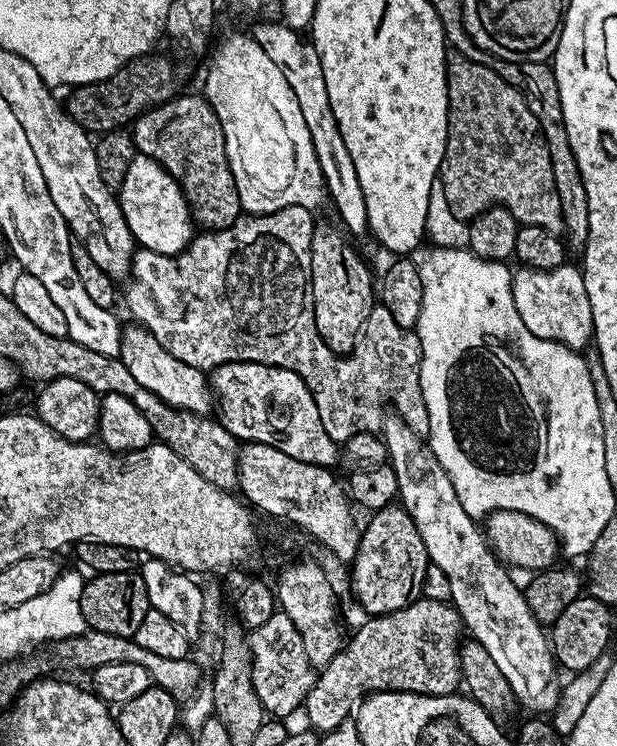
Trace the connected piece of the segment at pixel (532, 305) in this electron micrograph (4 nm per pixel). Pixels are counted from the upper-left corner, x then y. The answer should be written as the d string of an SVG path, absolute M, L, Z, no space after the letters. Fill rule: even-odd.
M565 262L556 269L517 267L512 273L512 293L518 318L526 322L530 334L577 350L593 343L590 297L586 295L583 271L577 265L575 268Z

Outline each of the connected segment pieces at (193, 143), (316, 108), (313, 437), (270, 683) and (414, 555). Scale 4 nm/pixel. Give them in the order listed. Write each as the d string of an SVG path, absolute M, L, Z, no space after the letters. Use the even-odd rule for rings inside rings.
M177 94L164 104L149 108L130 124L130 133L137 153L158 162L179 182L193 221L201 229L225 228L240 217L238 186L234 186L222 122L218 122L218 114L214 114L203 95Z
M256 22L250 29L250 35L258 42L258 46L262 46L262 50L266 50L266 55L274 62L274 66L282 70L286 82L290 82L290 88L294 90L294 98L298 98L302 119L306 122L306 130L310 130L314 150L318 154L330 204L332 200L337 214L340 215L339 223L346 229L349 237L367 237L368 215L366 198L362 198L362 182L358 182L358 174L354 174L354 162L350 159L350 150L346 150L346 142L342 142L338 122L334 122L334 110L330 110L330 98L326 94L326 77L322 74L322 58L318 56L318 50L311 42L304 41L303 44L300 41L301 33L289 28L283 22Z
M235 360L211 369L210 387L213 397L218 401L218 412L220 408L220 425L230 430L237 441L274 446L282 450L282 454L298 458L298 462L325 466L337 463L337 441L326 434L318 406L306 382L294 370Z
M277 610L267 622L262 622L262 626L251 629L247 637L252 655L254 690L265 713L272 718L288 718L295 708L297 711L298 706L303 705L318 675L317 669L306 658L306 650L302 650L302 638L298 630L294 630L294 622Z
M393 502L386 508L375 509L371 516L372 521L363 525L356 556L350 561L352 592L369 617L402 610L402 606L421 599L422 578L426 578L430 563L422 534L418 534L414 518L403 506Z

